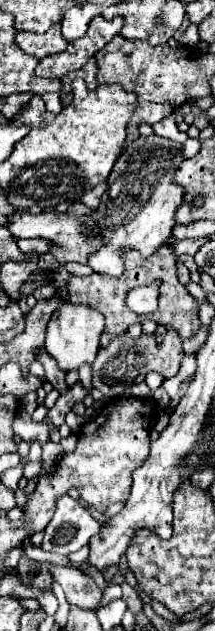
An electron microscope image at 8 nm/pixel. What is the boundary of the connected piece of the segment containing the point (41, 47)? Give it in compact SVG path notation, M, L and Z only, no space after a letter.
M54 24L48 32L44 34L32 34L32 32L18 32L16 34L16 44L28 52L34 54L38 60L54 54L54 52L62 52L68 46L68 40L62 36L60 32L60 24Z

